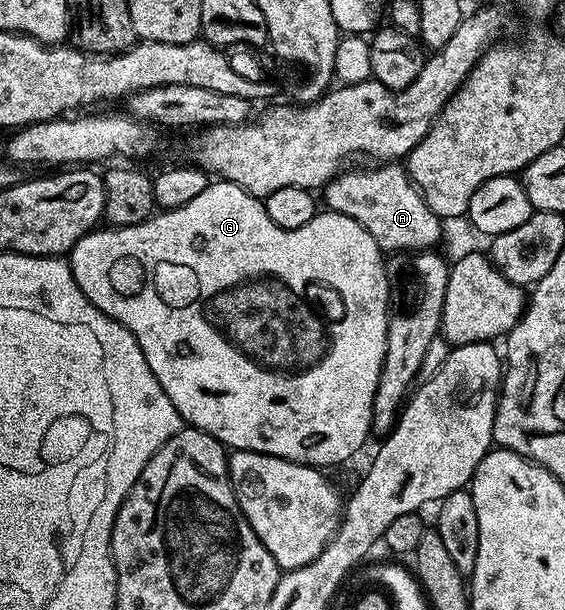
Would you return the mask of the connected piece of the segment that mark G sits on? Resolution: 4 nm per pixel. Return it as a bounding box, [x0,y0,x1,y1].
[70,180,390,468]

